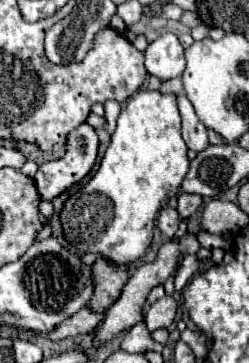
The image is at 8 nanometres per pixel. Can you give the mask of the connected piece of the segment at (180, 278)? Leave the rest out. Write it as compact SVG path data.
M193 254L185 256L183 262L181 262L181 264L177 266L177 270L175 270L175 290L177 290L177 292L183 290L183 286L187 284L187 280L193 276L195 270L197 270L197 258L195 258Z

